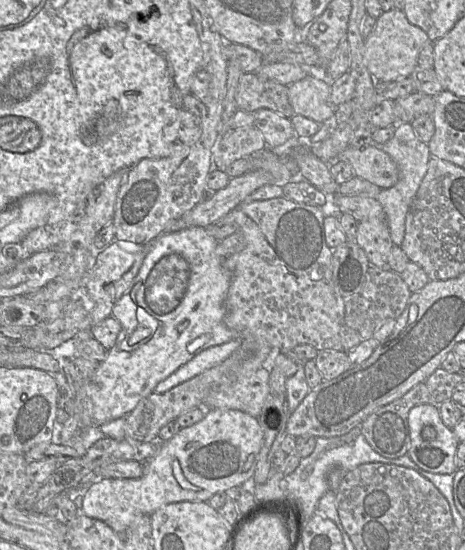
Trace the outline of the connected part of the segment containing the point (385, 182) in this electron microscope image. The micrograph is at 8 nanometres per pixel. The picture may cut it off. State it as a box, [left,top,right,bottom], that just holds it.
[337,146,399,189]

